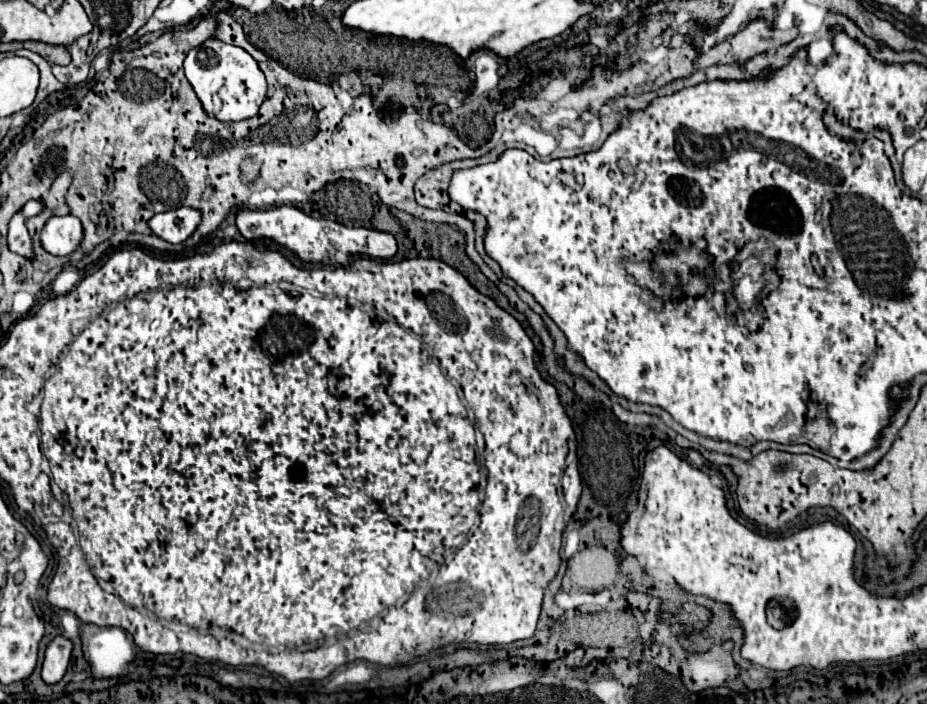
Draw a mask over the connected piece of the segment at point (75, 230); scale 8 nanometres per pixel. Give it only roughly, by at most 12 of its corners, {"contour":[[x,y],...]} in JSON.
{"contour":[[51,216],[41,246],[53,256],[71,254],[83,228],[75,216]]}

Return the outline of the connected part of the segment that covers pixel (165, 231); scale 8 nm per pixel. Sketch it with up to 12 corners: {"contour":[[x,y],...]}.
{"contour":[[193,208],[155,214],[147,226],[171,244],[185,242],[201,216]]}

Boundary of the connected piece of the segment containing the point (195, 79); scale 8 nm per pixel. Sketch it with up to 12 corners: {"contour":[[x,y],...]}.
{"contour":[[215,38],[187,52],[205,112],[255,116],[267,82],[247,50]]}

